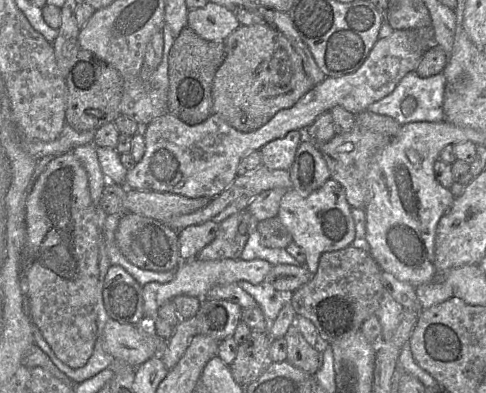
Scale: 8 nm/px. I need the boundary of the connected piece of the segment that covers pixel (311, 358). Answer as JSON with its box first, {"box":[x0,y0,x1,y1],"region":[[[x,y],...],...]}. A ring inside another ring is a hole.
{"box":[284,324,323,377],"region":[[[296,324],[289,328],[284,338],[287,342],[286,361],[314,377],[321,367],[323,354],[305,340]]]}

